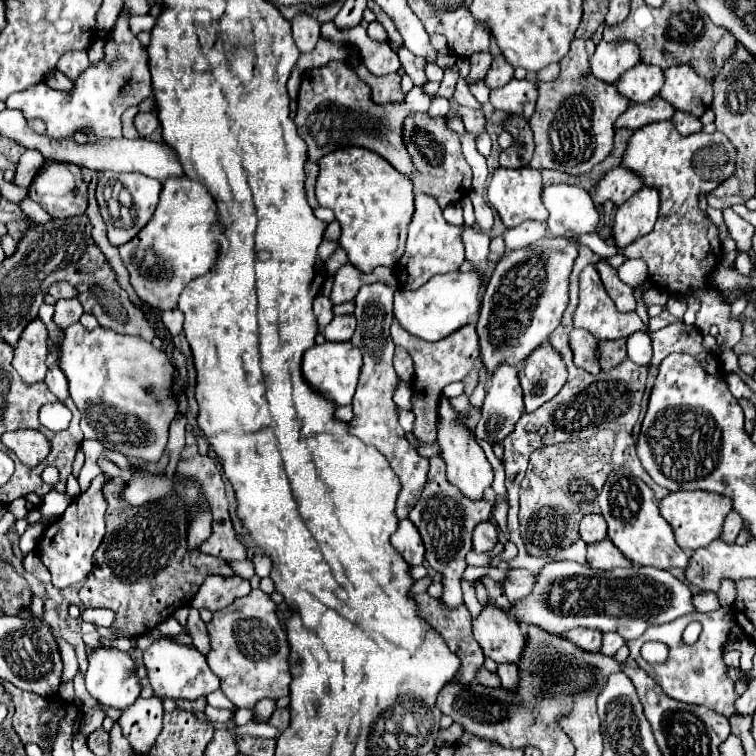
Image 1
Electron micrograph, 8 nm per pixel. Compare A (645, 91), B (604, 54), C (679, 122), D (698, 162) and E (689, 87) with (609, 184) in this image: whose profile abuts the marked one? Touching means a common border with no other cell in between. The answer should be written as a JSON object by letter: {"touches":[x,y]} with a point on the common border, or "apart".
{"A":"apart","B":"apart","C":"apart","D":{"touches":[632,173]},"E":"apart"}

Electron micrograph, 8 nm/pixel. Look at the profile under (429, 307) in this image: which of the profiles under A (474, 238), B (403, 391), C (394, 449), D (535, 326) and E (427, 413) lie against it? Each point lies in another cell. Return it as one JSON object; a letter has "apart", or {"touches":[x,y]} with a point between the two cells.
{"A":{"touches":[478,271]},"B":"apart","C":{"touches":[392,302]},"D":{"touches":[481,302]},"E":{"touches":[428,340]}}

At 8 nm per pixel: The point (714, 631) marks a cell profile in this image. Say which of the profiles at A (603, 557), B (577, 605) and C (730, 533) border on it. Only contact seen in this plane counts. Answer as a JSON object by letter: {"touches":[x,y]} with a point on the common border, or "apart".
{"A":"apart","B":{"touches":[658,624]},"C":"apart"}

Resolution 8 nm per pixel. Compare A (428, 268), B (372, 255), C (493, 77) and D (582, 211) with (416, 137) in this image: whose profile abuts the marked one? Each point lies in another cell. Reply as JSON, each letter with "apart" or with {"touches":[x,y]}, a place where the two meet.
{"A":{"touches":[432,197]},"B":{"touches":[412,185]},"C":"apart","D":"apart"}

